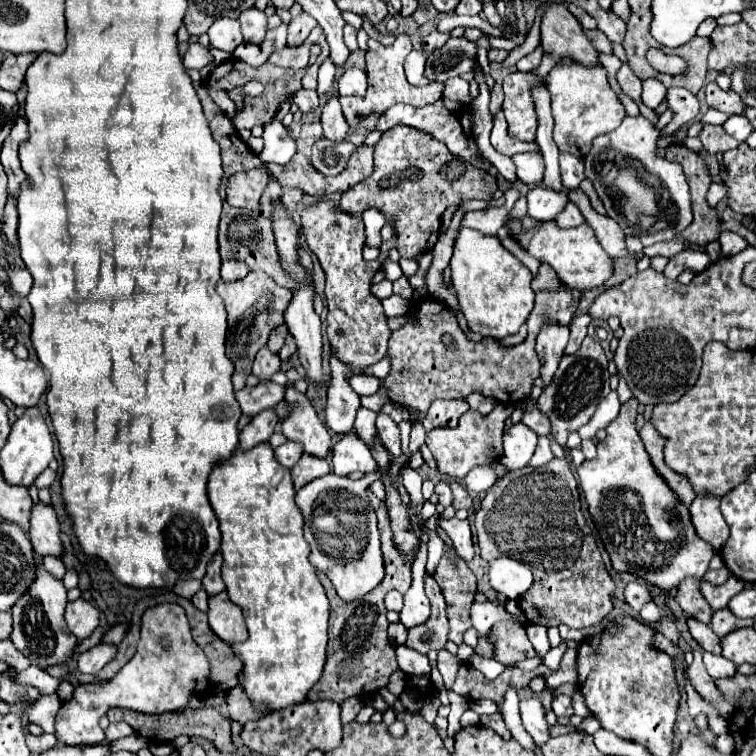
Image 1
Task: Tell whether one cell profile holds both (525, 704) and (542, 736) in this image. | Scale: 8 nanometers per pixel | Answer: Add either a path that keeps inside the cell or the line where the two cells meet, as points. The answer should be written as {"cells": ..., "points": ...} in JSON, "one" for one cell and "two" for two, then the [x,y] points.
{"cells":"one","points":[[538,735]]}

